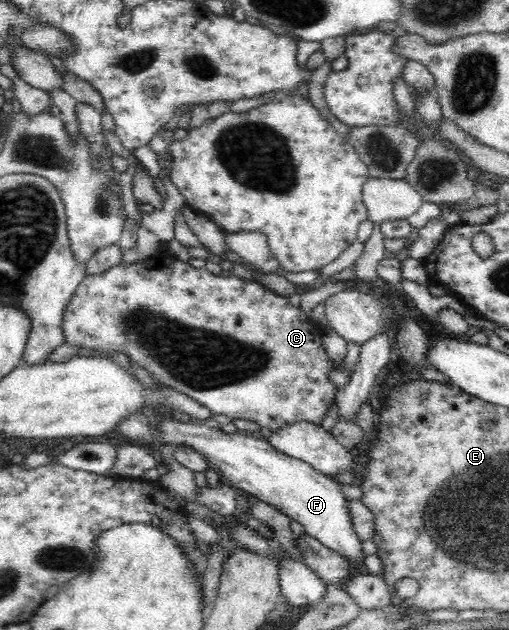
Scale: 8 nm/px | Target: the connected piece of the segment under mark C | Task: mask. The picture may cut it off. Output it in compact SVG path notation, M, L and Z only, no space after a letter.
M168 252L156 254L152 258L140 261L134 264L116 265L100 273L100 275L85 275L76 287L74 297L70 299L65 312L65 325L63 326L64 336L68 344L80 346L84 354L101 354L122 359L123 361L132 361L136 368L144 367L148 369L151 377L157 383L170 386L188 396L192 397L208 408L212 413L227 415L233 419L246 419L246 421L256 421L260 427L267 427L270 431L278 431L290 423L308 423L320 424L328 407L335 403L338 387L330 380L330 371L338 370L338 365L331 361L326 354L326 349L322 344L323 328L316 325L311 317L304 312L300 306L295 307L290 304L287 297L274 293L272 290L264 287L258 280L242 280L233 276L229 272L222 275L214 273L203 268L194 268L188 263L183 263Z

